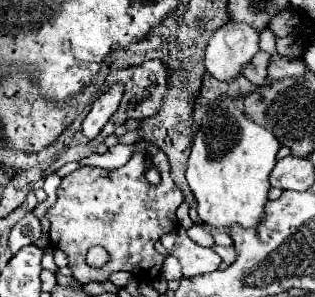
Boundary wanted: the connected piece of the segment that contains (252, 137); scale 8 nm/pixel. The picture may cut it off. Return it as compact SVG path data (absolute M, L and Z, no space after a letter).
M221 99L209 111L197 109L195 121L199 123L193 149L187 163L187 183L195 195L197 211L203 223L231 231L233 225L245 229L259 227L269 201L269 173L273 171L279 143L273 133L261 125L249 123L243 113L241 99Z

